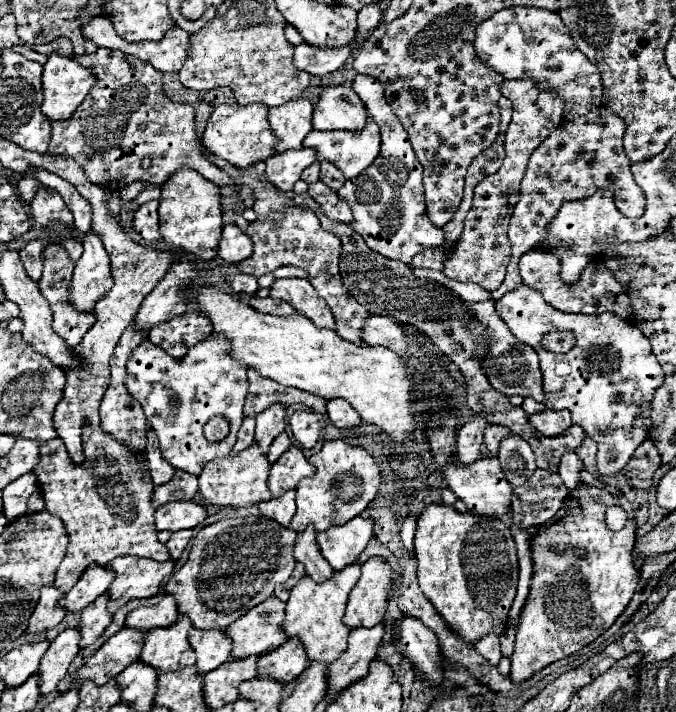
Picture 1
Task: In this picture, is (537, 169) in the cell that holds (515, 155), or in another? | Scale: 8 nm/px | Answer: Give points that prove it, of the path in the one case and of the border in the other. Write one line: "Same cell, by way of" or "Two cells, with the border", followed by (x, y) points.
Two cells, with the border (512, 245), (508, 238), (510, 220), (519, 200), (521, 183), (526, 175), (530, 156), (556, 128), (561, 126), (563, 121)

